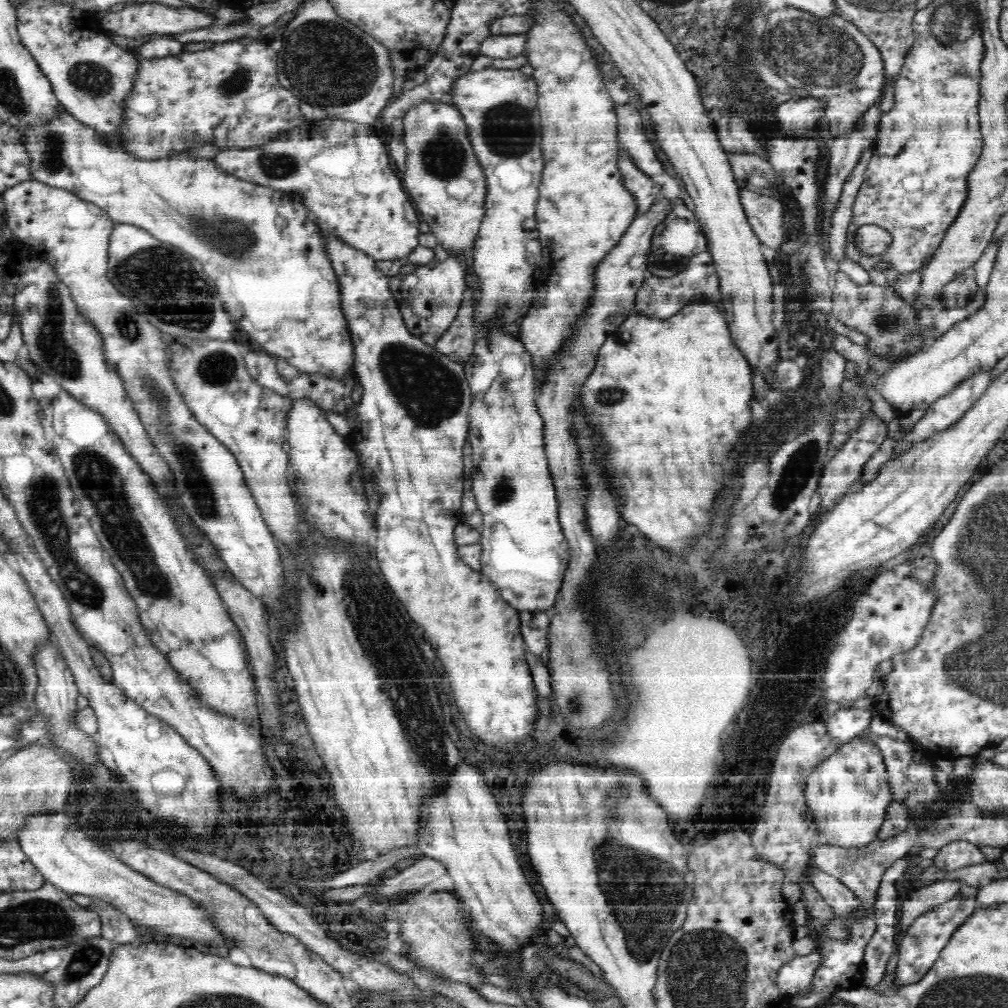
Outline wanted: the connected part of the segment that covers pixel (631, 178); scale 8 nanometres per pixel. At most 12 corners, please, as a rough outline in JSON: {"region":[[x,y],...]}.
{"region":[[621,151],[618,169],[624,187],[643,215],[661,195],[654,182]]}

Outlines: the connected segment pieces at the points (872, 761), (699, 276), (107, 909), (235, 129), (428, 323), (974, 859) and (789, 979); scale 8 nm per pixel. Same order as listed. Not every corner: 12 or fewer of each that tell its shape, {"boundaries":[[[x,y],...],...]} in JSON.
{"boundaries":[[[867,732],[820,762],[805,799],[832,846],[878,840],[893,801]],[[696,252],[680,274],[646,278],[636,311],[674,316],[710,302],[720,280],[711,254]],[[72,895],[99,914],[101,936],[114,947],[136,938],[134,923],[100,898]],[[249,40],[142,59],[122,150],[250,148],[304,124]],[[450,255],[390,277],[406,328],[435,346],[468,299]],[[965,840],[948,843],[933,858],[934,867],[956,870],[986,855]],[[818,947],[786,962],[776,987],[782,994],[809,988],[820,966]]]}

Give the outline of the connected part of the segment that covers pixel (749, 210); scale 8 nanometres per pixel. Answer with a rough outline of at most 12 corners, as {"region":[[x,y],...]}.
{"region":[[740,190],[750,226],[765,250],[786,240],[784,206]]}

